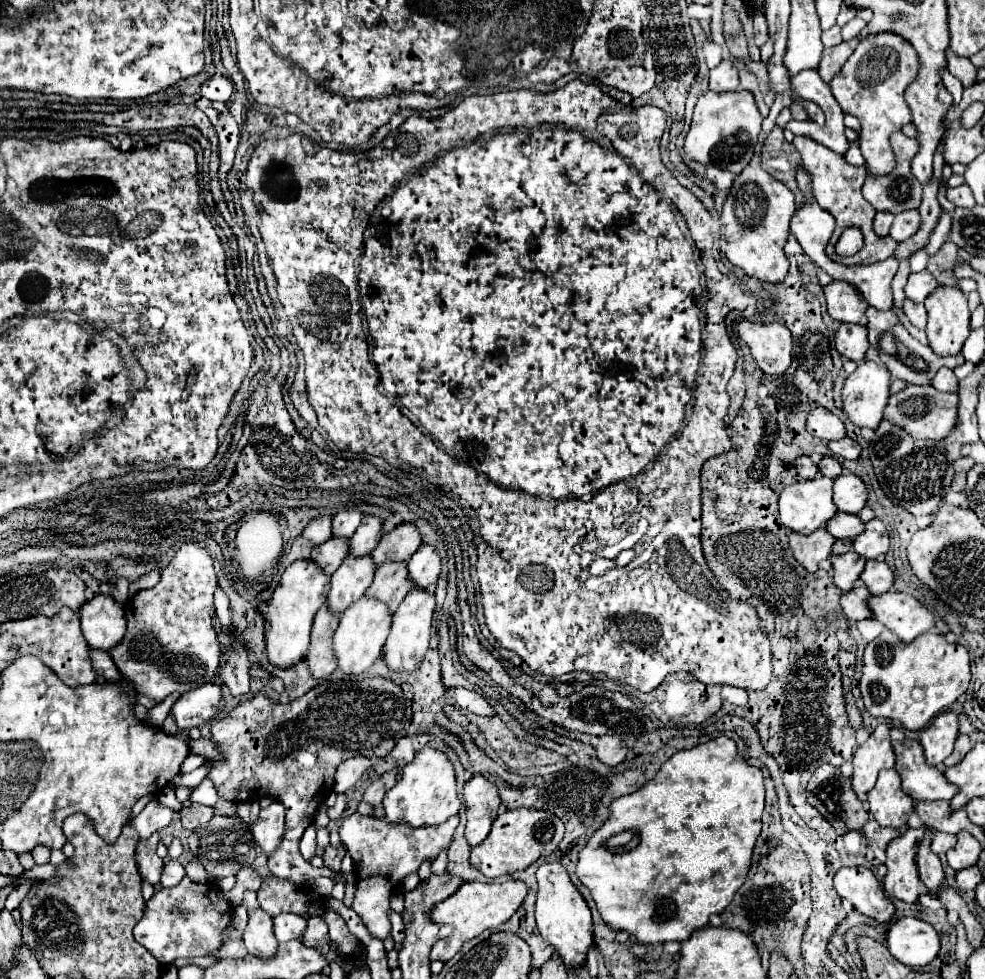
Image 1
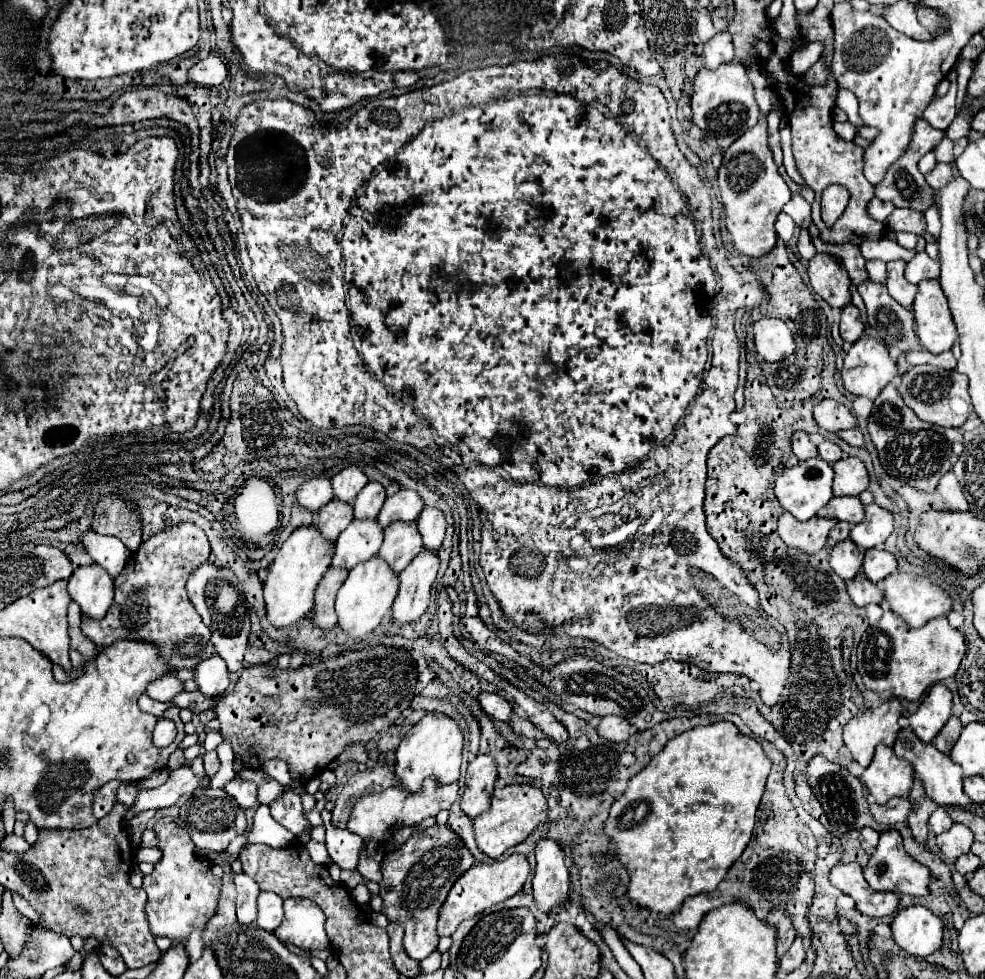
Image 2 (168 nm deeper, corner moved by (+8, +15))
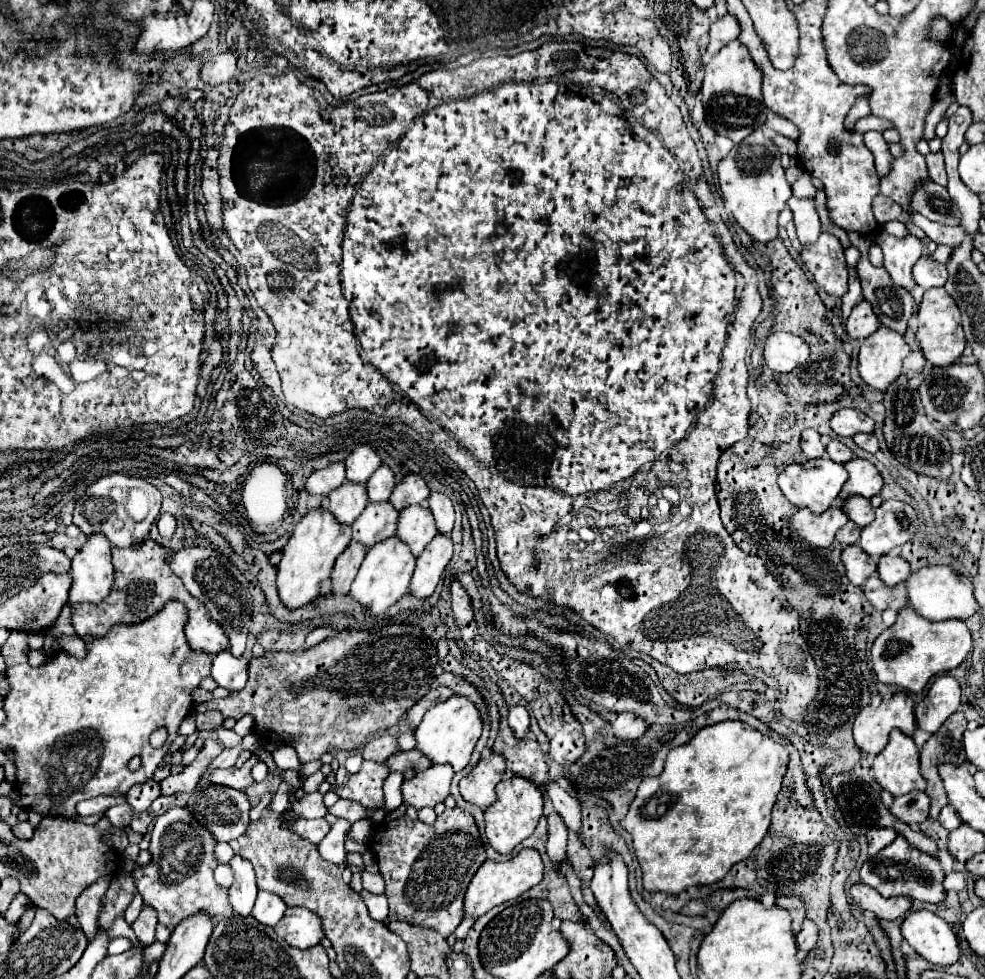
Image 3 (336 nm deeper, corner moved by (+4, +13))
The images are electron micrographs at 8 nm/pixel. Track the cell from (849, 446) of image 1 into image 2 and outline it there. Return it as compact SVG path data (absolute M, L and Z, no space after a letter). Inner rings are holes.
M859 428L841 430L841 432L839 432L839 438L841 438L841 440L845 440L847 444L851 444L851 446L863 446L863 444L865 444L863 434L861 434L861 430L859 430Z

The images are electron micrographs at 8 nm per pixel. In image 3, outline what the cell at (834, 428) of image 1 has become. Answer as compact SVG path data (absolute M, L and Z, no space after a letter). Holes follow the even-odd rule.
M841 408L831 416L831 430L839 436L855 436L857 432L873 432L873 426L875 426L873 418L853 408Z

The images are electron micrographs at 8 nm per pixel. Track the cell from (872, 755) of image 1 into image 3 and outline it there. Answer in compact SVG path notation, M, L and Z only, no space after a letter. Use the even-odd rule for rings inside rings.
M895 694L877 708L865 706L855 718L853 740L863 754L877 756L885 748L893 728L899 728L907 736L915 732L913 700L907 694Z

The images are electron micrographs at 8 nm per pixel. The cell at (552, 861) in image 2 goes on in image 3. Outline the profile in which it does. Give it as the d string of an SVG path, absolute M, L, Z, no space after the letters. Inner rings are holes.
M551 812L547 820L549 820L547 854L553 866L561 866L567 860L567 828L563 826L563 822L559 822L559 816L555 812Z

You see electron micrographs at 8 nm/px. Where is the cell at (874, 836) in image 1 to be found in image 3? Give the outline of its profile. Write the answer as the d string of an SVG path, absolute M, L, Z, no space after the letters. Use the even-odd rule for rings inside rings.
M917 790L903 794L903 796L893 800L893 806L889 808L889 812L897 820L901 820L909 826L925 822L927 814L929 814L929 798L925 792L917 792Z

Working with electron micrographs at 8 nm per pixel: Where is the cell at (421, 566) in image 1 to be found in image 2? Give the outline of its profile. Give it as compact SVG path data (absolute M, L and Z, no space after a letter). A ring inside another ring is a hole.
M423 508L423 512L419 514L419 532L423 536L423 544L427 550L437 550L441 548L441 542L443 542L443 536L445 536L445 528L447 528L447 522L445 522L445 514L443 510L439 508Z

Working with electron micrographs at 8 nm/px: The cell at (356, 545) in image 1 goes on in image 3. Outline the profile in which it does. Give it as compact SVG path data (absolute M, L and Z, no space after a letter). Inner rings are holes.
M379 466L379 470L375 470L375 474L367 482L369 502L387 502L393 488L395 488L393 472L387 466Z

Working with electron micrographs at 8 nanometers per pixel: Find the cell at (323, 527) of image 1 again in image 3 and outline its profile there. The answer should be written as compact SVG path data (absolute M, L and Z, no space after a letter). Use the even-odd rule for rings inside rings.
M337 462L337 464L329 464L323 470L315 470L307 478L305 490L315 496L329 496L343 482L345 482L345 466L343 466L343 462Z

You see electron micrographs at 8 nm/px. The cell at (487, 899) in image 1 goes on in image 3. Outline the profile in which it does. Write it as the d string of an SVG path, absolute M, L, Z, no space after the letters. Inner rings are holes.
M531 848L521 850L517 856L513 856L507 862L485 860L481 864L481 868L477 870L477 874L473 876L473 880L469 882L469 888L465 894L465 904L463 904L465 918L479 918L485 912L489 912L493 906L519 898L523 892L527 892L529 888L539 884L541 878L543 878L543 862L541 862L537 850L531 850Z

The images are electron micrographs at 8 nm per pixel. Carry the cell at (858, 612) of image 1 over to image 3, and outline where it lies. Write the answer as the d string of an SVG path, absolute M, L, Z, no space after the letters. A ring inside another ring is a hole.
M877 574L867 578L867 582L863 584L863 592L865 592L867 600L871 602L871 606L879 612L883 612L887 608L901 610L901 608L905 608L905 602L907 602L907 594L905 594L903 584L887 588L887 586L883 586L883 582L879 580Z

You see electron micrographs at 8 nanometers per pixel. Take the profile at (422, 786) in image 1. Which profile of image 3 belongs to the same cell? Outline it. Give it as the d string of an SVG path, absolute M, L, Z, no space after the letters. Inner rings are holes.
M451 696L449 700L435 704L425 712L421 724L415 730L415 738L417 738L415 748L431 764L451 764L455 772L461 772L469 764L471 752L479 736L481 736L481 718L475 704L463 696Z

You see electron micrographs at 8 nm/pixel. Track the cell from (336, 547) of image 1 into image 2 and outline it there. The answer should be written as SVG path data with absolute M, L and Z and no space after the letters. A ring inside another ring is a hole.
M331 500L331 504L325 504L319 510L319 518L315 522L315 526L319 528L319 532L329 538L329 540L337 540L337 536L341 534L341 530L345 530L353 520L353 508L351 504L343 504L339 500Z

